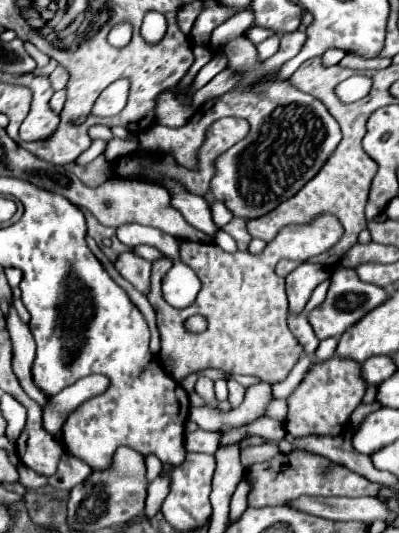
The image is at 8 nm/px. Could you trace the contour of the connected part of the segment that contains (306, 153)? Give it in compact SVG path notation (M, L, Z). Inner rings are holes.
M267 80L253 86L247 92L231 92L231 94L219 96L207 102L205 106L201 106L201 112L195 112L191 122L205 118L205 126L211 126L211 122L223 116L239 116L249 120L251 124L249 134L241 142L231 146L225 154L217 156L213 164L215 176L211 180L211 192L217 200L221 200L227 206L227 210L235 218L245 218L245 220L259 218L271 212L273 208L277 208L289 196L297 194L319 172L323 162L329 158L329 154L335 150L335 146L341 140L341 130L337 126L337 120L329 114L329 110L317 98L303 94L301 90L293 88L289 82L281 82L281 80Z

